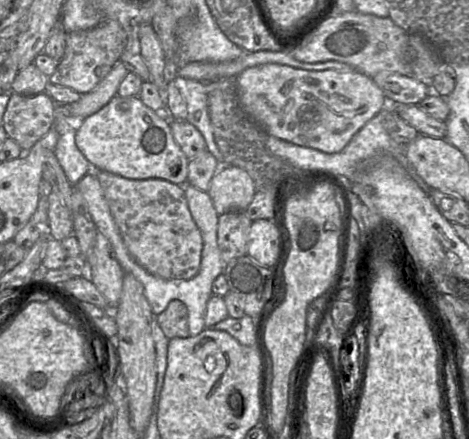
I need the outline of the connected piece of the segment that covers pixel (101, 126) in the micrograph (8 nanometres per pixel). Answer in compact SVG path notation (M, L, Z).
M114 96L96 113L78 123L75 142L91 166L127 179L164 179L186 184L189 159L175 141L168 112L155 112L139 96Z

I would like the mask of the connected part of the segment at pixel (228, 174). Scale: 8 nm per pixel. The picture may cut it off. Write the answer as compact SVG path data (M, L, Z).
M221 166L211 179L208 194L219 215L245 211L253 200L255 185L242 168Z

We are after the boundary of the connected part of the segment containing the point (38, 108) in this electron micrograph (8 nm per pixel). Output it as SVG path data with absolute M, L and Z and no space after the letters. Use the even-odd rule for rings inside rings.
M13 92L3 116L4 129L23 151L29 151L53 126L54 108L55 101L45 92L36 95L22 95Z

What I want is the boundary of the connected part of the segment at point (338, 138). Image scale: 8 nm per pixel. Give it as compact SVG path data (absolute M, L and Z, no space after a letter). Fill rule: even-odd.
M263 64L242 71L235 85L240 107L268 135L325 153L341 151L389 103L372 77L359 71L310 71Z

